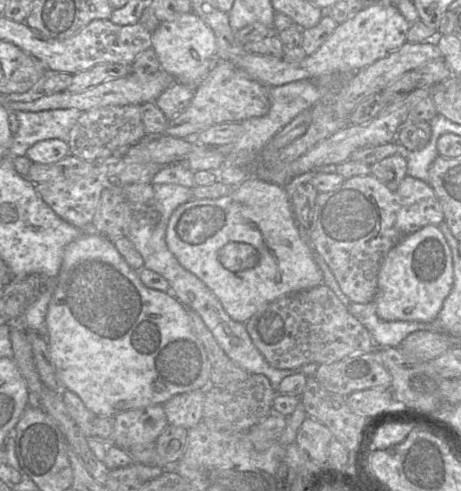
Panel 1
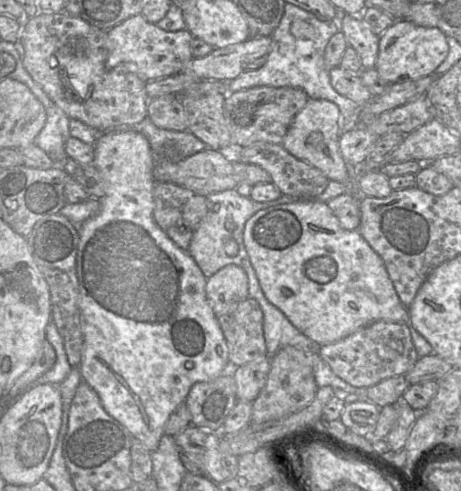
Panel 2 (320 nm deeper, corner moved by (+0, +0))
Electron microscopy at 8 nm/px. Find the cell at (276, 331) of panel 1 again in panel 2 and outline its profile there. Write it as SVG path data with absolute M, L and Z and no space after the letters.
M383 320L373 322L337 342L320 346L319 356L336 376L358 388L368 388L385 379L405 375L419 358L408 326Z

